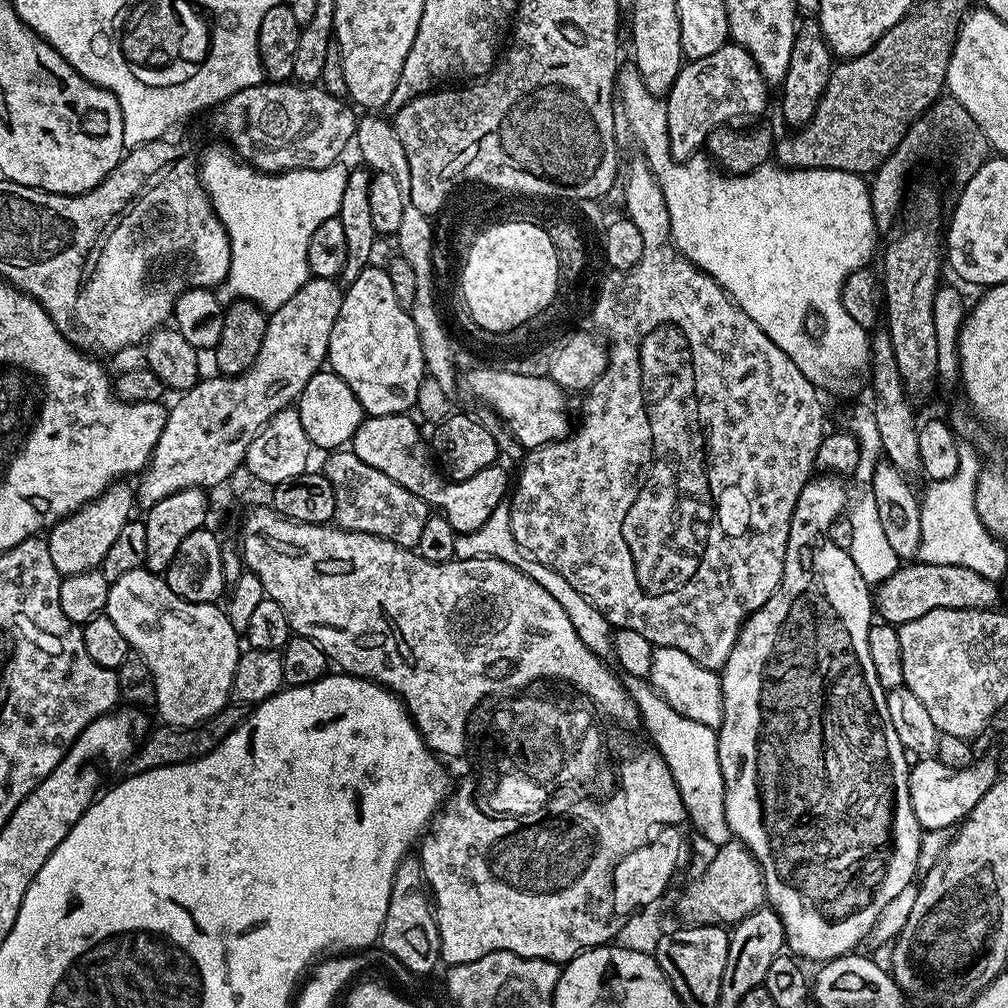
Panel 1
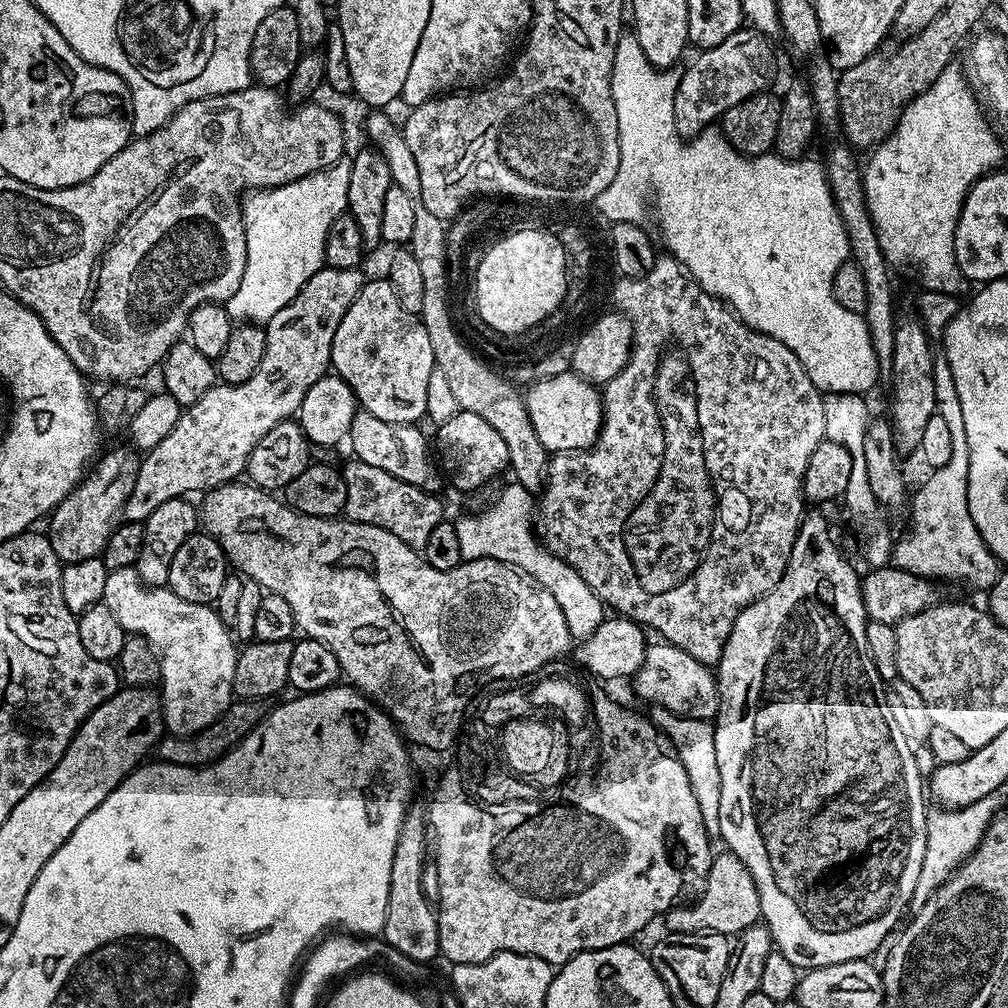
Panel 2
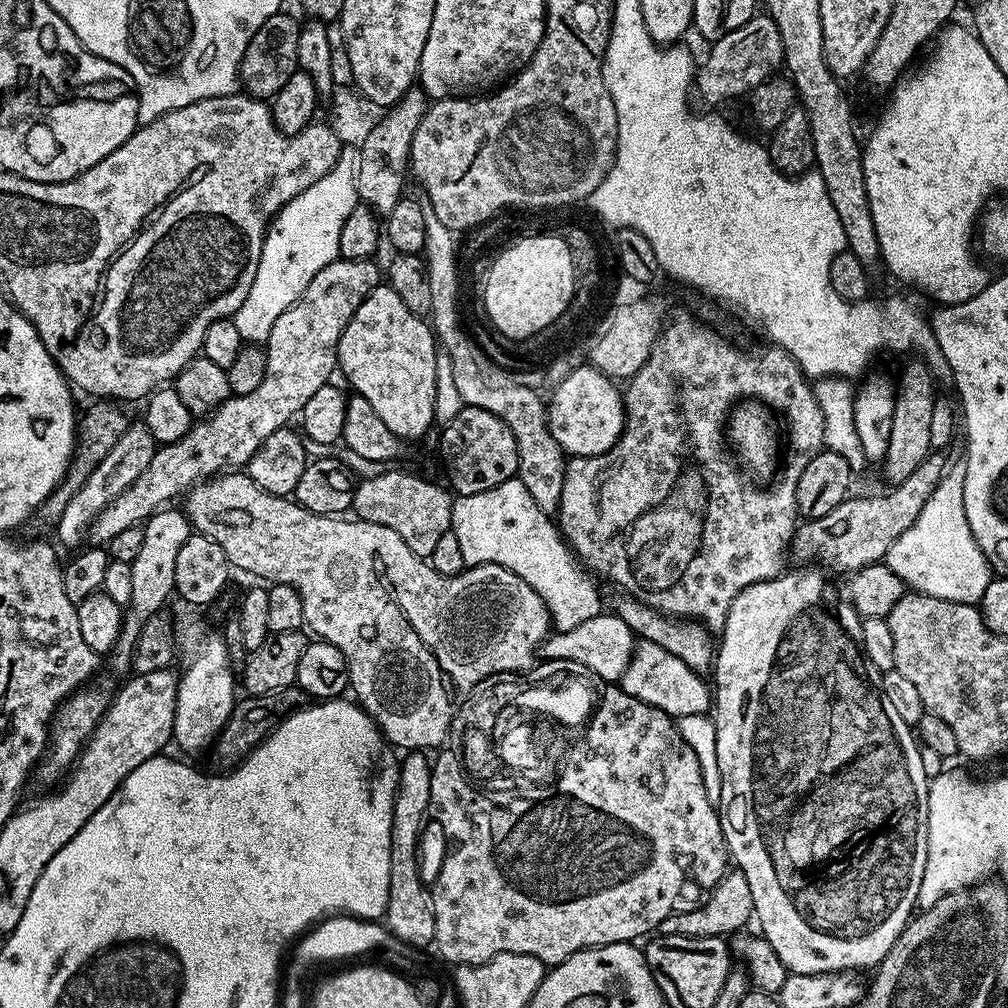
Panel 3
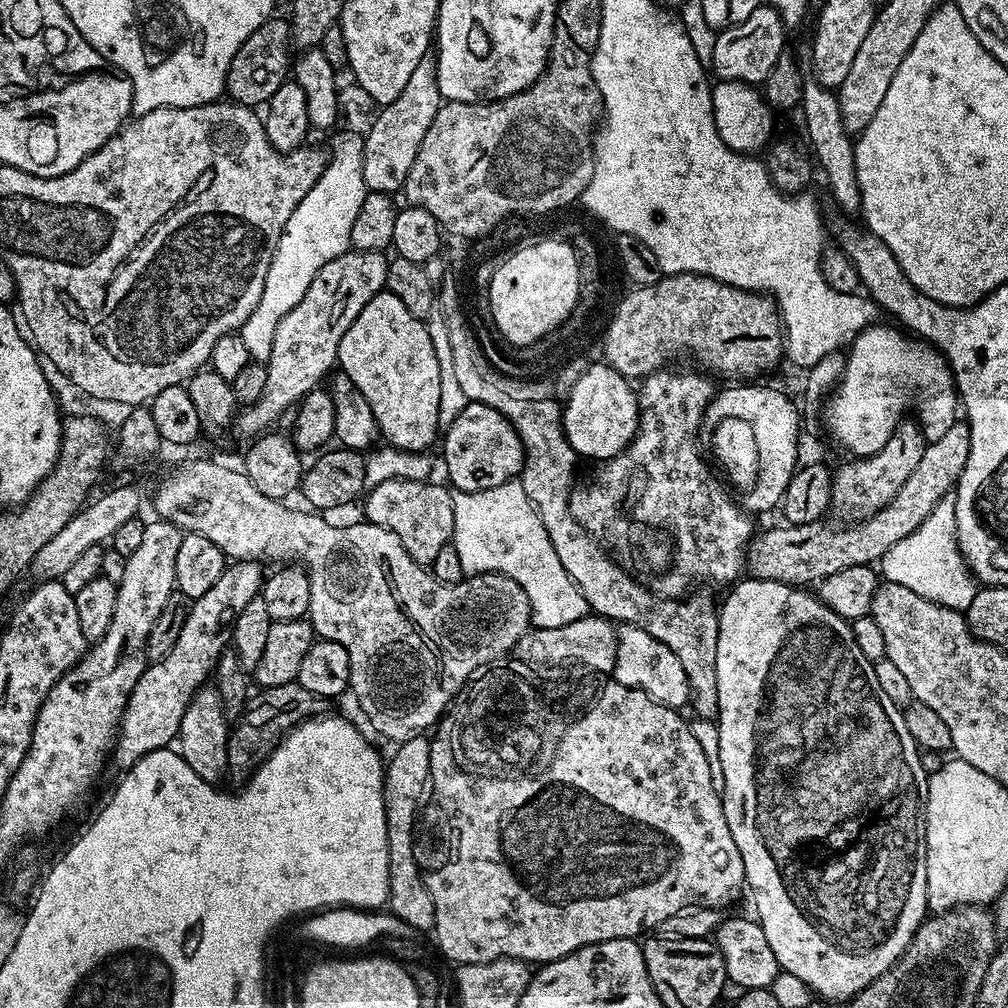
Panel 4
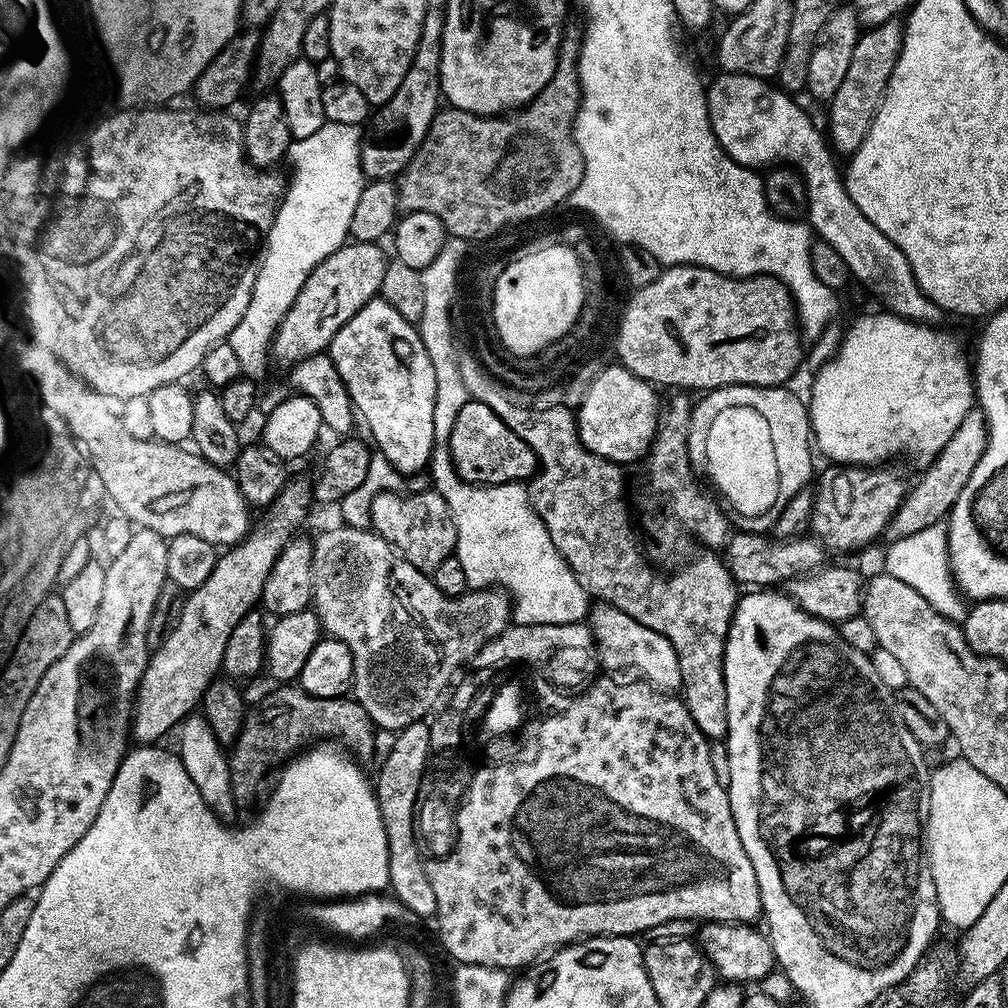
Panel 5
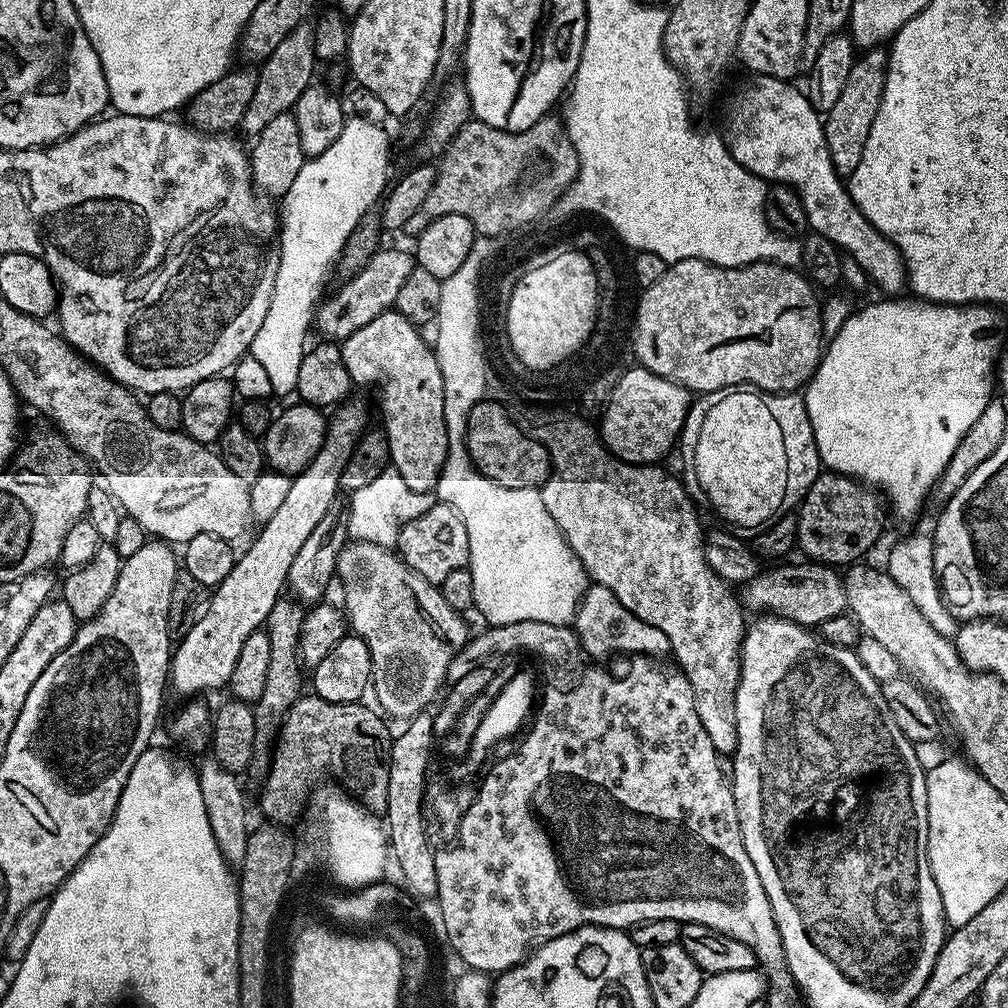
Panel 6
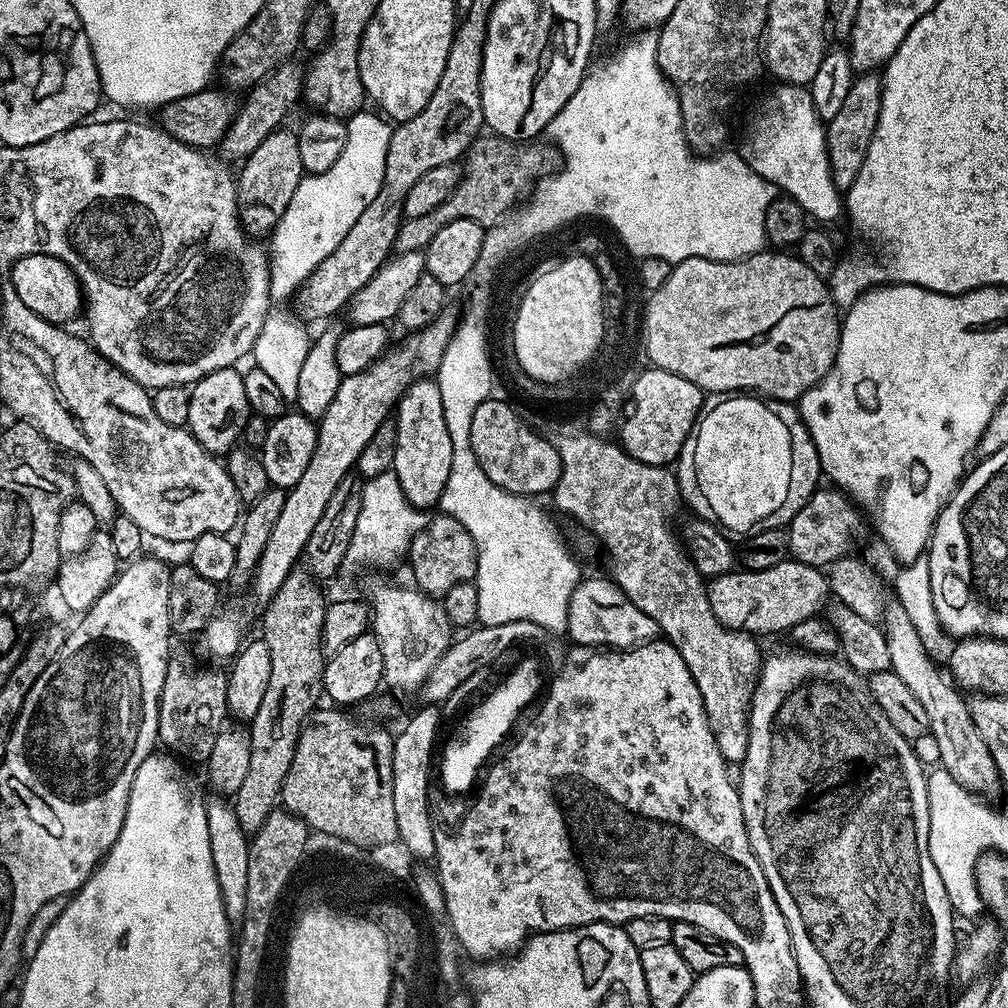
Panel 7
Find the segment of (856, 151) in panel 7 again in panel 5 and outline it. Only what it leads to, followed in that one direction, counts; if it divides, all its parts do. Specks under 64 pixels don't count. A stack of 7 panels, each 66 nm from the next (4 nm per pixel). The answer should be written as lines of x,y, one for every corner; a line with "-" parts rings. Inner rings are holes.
899,19
887,20
884,24
877,24
861,31
860,40
854,46
854,55
850,57
850,67
846,70
846,78
842,78
842,86
838,86
838,94
827,105
828,108
828,128
827,137
830,144
837,153
839,151
844,158
851,157
852,153
862,146
866,134
876,117
878,106
884,97
886,86
890,82
890,74
894,74
894,66
898,62
898,54
902,50
904,41
904,29

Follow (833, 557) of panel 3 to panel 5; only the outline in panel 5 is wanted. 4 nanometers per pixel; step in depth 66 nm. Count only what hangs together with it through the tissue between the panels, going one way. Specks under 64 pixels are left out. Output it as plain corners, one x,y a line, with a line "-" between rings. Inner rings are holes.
983,411
968,412
950,438
950,442
946,442
946,446
936,454
932,463
921,471
924,473
921,474
920,481
905,491
904,501
893,514
892,521
888,523
887,539
893,541
907,538
920,530
941,523
952,511
954,502
958,502
958,494
962,494
970,474
974,474
974,466
978,466
987,445
988,422
984,419
-
740,530
729,535
728,542
722,549
722,559
727,564
732,579
737,585
751,586
756,590
780,586
796,576
804,575
805,572
814,572
825,563
824,556
826,557
824,545
808,534
781,540
768,534

